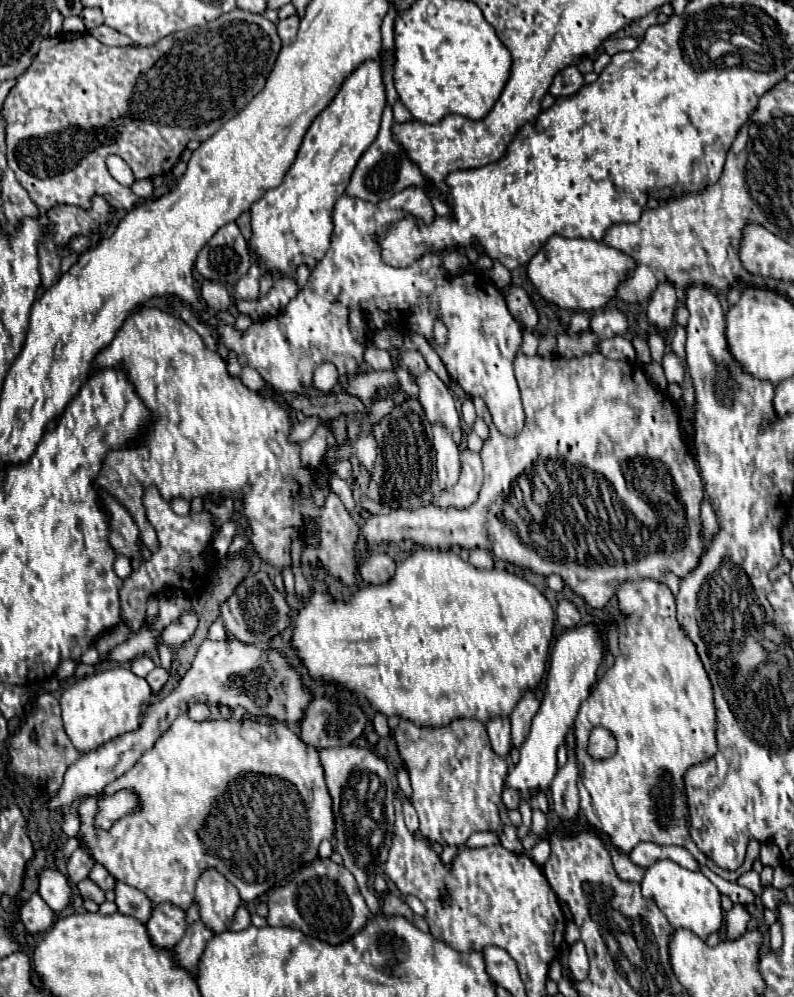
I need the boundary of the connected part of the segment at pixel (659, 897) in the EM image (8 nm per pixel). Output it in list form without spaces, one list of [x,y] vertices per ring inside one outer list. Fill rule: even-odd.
[[[657,860],[647,868],[641,880],[641,890],[645,898],[653,898],[657,902],[673,928],[687,928],[705,940],[709,934],[719,932],[723,926],[721,894],[715,884],[711,884],[701,872],[681,868],[673,860]]]

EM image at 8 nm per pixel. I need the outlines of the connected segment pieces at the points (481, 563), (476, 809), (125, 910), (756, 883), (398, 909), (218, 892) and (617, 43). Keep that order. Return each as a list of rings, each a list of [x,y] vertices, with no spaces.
[[[473,548],[473,550],[469,550],[469,562],[471,562],[473,566],[477,566],[477,568],[491,568],[493,558],[491,558],[491,554],[489,554],[487,550]]]
[[[401,720],[393,736],[411,776],[413,796],[409,798],[409,802],[419,814],[419,830],[423,838],[441,846],[463,846],[473,832],[499,830],[499,802],[501,788],[507,776],[507,762],[491,750],[487,730],[479,720],[453,720],[449,728],[425,728],[409,720]]]
[[[117,882],[115,886],[115,902],[117,902],[117,908],[121,914],[129,914],[129,916],[135,916],[139,918],[141,922],[147,922],[149,916],[151,916],[151,900],[137,888],[125,884],[125,882]]]
[[[753,870],[741,874],[741,876],[737,878],[737,884],[739,884],[739,886],[747,886],[747,888],[753,890],[757,896],[763,892],[763,884],[761,884],[761,880],[759,880],[759,874],[753,872]]]
[[[387,894],[385,896],[385,900],[383,900],[383,914],[387,914],[387,916],[403,916],[403,918],[407,918],[409,922],[413,922],[417,928],[421,928],[423,932],[427,932],[429,930],[429,926],[427,926],[427,922],[425,922],[425,918],[423,916],[419,916],[419,914],[415,914],[399,896],[395,896],[395,894]]]
[[[207,868],[199,876],[195,898],[199,902],[201,920],[217,934],[229,928],[231,918],[241,904],[237,888],[233,888],[233,884],[229,884],[215,868]]]
[[[627,36],[627,38],[607,38],[607,40],[603,42],[603,48],[605,48],[605,52],[607,52],[609,56],[613,56],[613,54],[617,54],[617,52],[635,50],[637,44],[639,44],[639,42],[637,42],[635,38],[631,38],[631,36]]]

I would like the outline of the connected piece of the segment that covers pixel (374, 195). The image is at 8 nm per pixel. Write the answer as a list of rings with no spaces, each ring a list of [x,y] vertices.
[[[387,104],[385,110],[383,110],[383,122],[381,122],[381,130],[379,130],[377,138],[363,152],[363,156],[359,158],[359,162],[357,162],[357,166],[351,174],[351,182],[347,186],[349,196],[355,196],[355,198],[361,198],[361,200],[367,200],[367,202],[379,202],[379,200],[395,196],[397,192],[401,192],[409,186],[425,188],[425,178],[421,176],[419,168],[409,160],[407,152],[393,140],[391,124],[393,124],[393,110]]]

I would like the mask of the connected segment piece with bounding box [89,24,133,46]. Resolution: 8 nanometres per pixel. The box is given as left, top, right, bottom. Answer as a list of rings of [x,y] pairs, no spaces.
[[[105,24],[89,30],[89,34],[95,36],[99,42],[103,42],[107,46],[129,46],[129,44],[133,44],[133,40],[129,36],[123,36],[117,30],[113,30],[113,28],[105,26]]]

